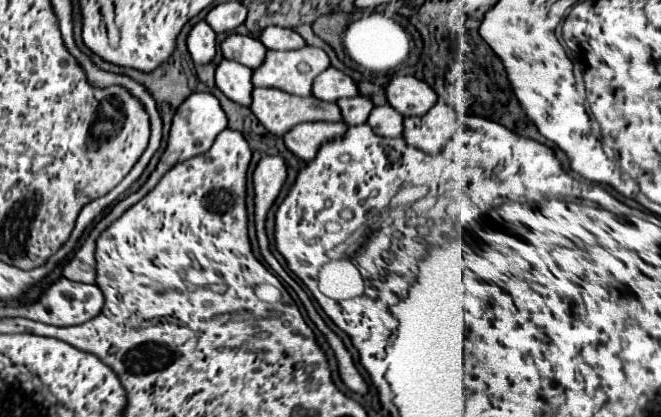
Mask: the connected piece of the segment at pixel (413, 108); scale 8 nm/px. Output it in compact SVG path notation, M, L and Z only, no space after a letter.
M396 76L386 86L386 96L390 106L394 106L402 116L422 116L438 100L436 92L414 76Z

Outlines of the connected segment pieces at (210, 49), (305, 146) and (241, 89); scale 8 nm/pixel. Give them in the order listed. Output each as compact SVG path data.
M202 20L188 34L188 50L194 64L210 64L216 56L216 32Z
M302 122L284 134L284 142L290 152L310 162L326 142L342 138L346 130L344 122Z
M222 60L216 68L216 86L222 94L240 106L250 106L252 102L252 70L232 60Z

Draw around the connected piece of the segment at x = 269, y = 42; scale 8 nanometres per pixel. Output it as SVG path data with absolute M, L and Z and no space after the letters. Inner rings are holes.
M268 26L260 34L260 42L268 50L298 50L306 46L306 40L292 28L282 26Z

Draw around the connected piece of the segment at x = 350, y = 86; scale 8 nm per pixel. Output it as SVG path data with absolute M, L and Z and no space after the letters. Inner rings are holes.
M328 68L326 72L322 72L312 88L312 94L320 100L328 100L328 102L336 102L340 98L348 98L348 96L358 96L358 86L354 84L354 80L336 70L336 68Z

